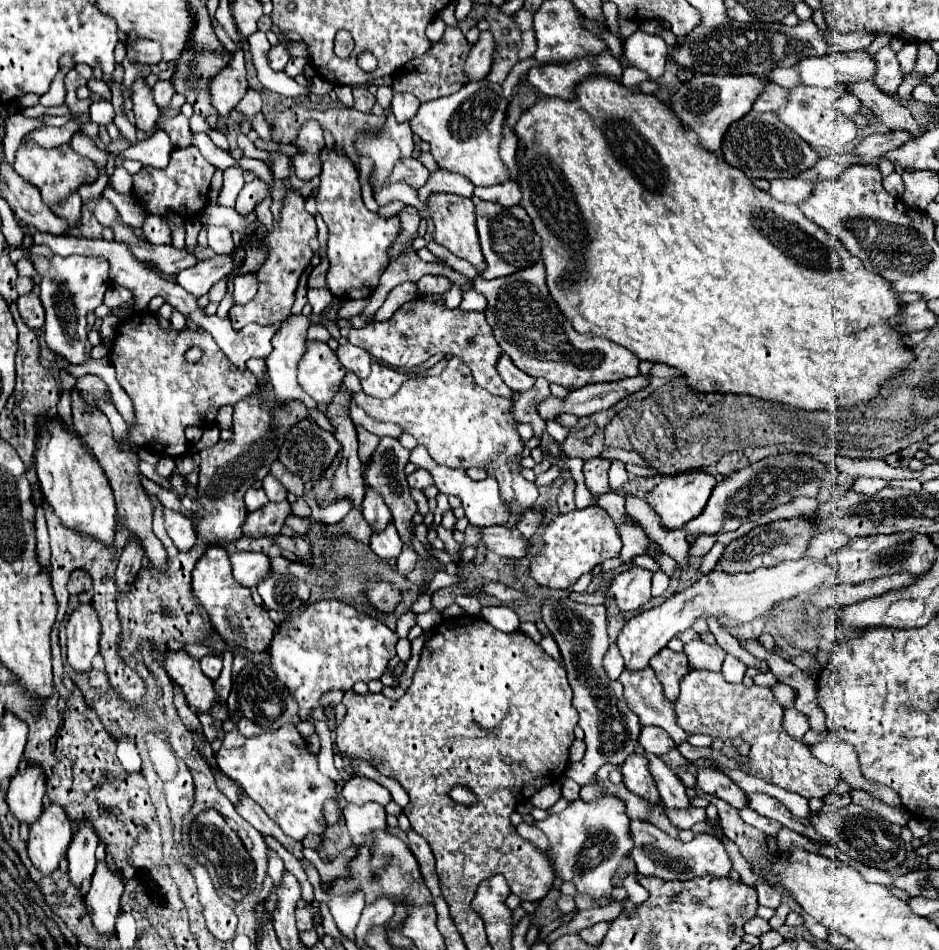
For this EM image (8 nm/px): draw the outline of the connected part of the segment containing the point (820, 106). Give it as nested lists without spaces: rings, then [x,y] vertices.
[[[797,86],[791,90],[789,104],[779,110],[779,120],[787,126],[791,126],[805,142],[809,142],[815,148],[823,148],[829,152],[847,152],[853,140],[857,138],[855,124],[843,116],[837,108],[837,98],[847,94],[845,86],[833,86],[833,88],[813,88],[813,86]]]

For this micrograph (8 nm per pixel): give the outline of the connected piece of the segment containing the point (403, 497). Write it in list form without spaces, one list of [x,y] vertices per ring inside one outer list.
[[[381,438],[379,446],[377,446],[367,470],[365,470],[367,486],[371,486],[371,488],[375,488],[377,492],[383,494],[383,500],[393,514],[393,524],[395,524],[395,528],[397,528],[397,532],[403,540],[403,552],[397,558],[397,572],[401,572],[401,576],[407,576],[409,572],[413,572],[415,564],[419,560],[417,552],[413,548],[409,548],[411,546],[411,524],[413,524],[413,516],[417,512],[417,504],[411,498],[411,492],[409,492],[409,486],[407,486],[407,476],[403,472],[405,464],[409,462],[407,460],[409,456],[411,456],[411,452],[407,448],[403,448],[397,438]]]

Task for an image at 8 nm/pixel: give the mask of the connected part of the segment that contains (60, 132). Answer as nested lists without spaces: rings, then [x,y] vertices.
[[[69,120],[65,126],[61,128],[43,128],[43,130],[35,130],[31,134],[27,134],[25,142],[37,142],[43,148],[55,148],[61,144],[67,144],[71,140],[71,136],[79,130],[79,122]]]

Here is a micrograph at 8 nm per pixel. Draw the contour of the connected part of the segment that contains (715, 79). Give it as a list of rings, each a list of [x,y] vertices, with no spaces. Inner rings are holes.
[[[697,74],[691,82],[681,84],[679,90],[671,94],[671,108],[681,118],[681,122],[693,128],[699,136],[703,148],[711,152],[721,150],[723,134],[727,132],[729,124],[743,118],[755,98],[765,90],[769,84],[767,76],[751,76],[751,74],[737,74],[737,76],[713,76],[713,74]]]

